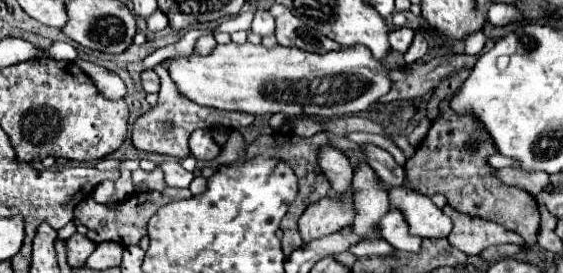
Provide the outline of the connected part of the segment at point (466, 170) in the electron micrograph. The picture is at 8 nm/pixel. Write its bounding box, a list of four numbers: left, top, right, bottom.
[404,96,540,246]

